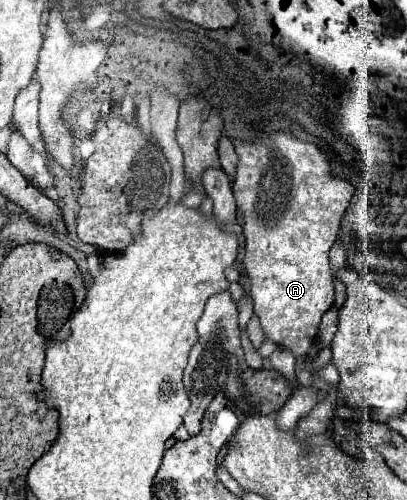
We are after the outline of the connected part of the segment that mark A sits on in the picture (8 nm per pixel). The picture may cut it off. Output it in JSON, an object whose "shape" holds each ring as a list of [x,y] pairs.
{"shape":[[[278,132],[262,142],[244,144],[236,142],[238,170],[234,180],[234,200],[244,216],[244,236],[246,236],[246,254],[244,266],[250,276],[250,292],[254,298],[254,312],[260,318],[264,340],[286,348],[294,358],[308,354],[316,340],[316,330],[320,318],[334,302],[332,270],[328,264],[328,250],[332,248],[340,218],[354,194],[354,186],[344,180],[330,176],[330,166],[326,156],[318,150],[316,144],[294,138],[290,132]]]}

